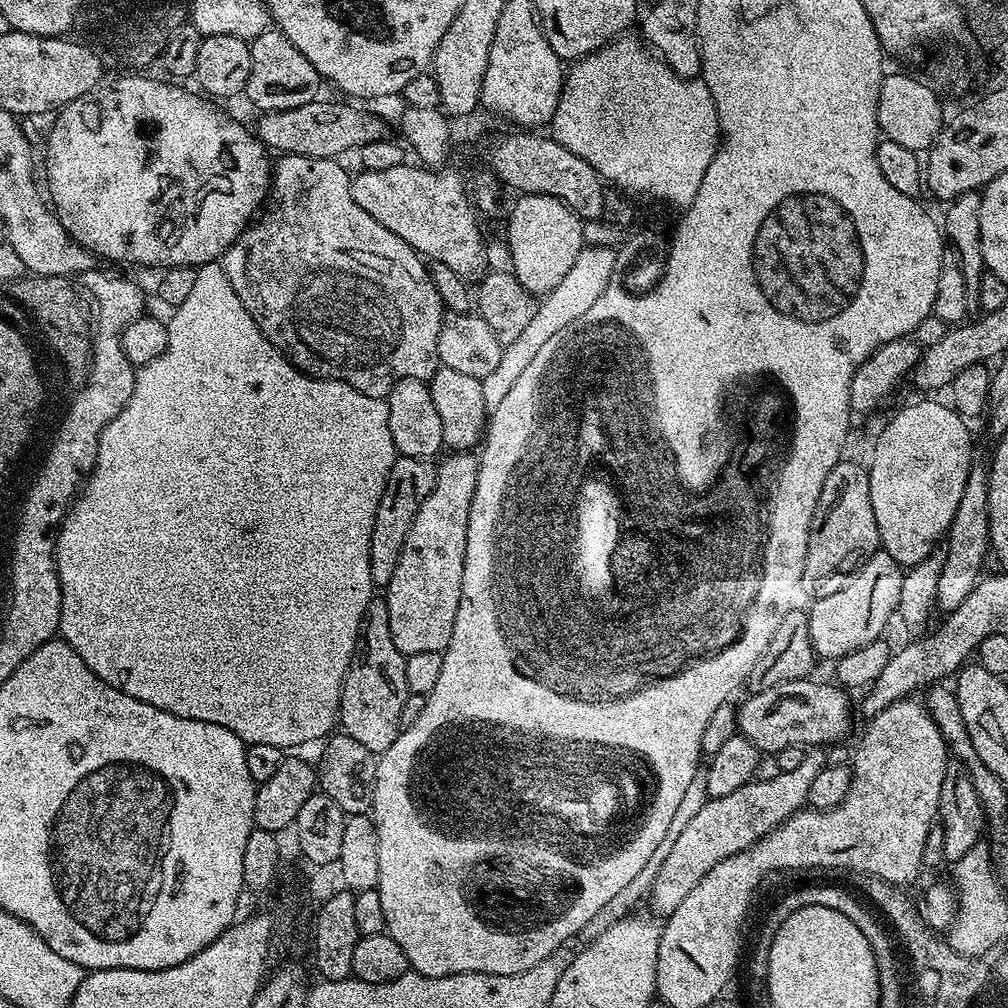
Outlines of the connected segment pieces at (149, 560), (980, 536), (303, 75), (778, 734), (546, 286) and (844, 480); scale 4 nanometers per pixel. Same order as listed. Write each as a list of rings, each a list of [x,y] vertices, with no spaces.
[[[213,262],[199,265],[196,268],[191,294],[186,297],[186,302],[182,302],[175,308],[171,315],[172,320],[167,321],[166,350],[162,350],[162,354],[158,354],[158,358],[154,358],[149,364],[139,365],[134,390],[130,394],[130,402],[126,402],[123,410],[102,430],[92,475],[87,477],[82,491],[72,501],[70,511],[64,517],[64,523],[60,525],[56,533],[56,573],[62,590],[59,635],[74,649],[78,658],[82,658],[82,662],[86,662],[86,666],[90,666],[90,670],[94,670],[94,674],[102,678],[102,682],[130,694],[130,698],[138,698],[138,702],[158,706],[158,710],[166,710],[178,718],[190,718],[198,722],[210,722],[214,726],[222,726],[238,734],[238,738],[243,740],[245,745],[261,744],[262,746],[278,746],[285,750],[296,750],[299,744],[308,744],[311,740],[323,741],[337,727],[340,715],[340,691],[344,685],[344,675],[356,649],[362,614],[374,595],[374,585],[370,578],[370,538],[374,534],[374,518],[378,510],[378,502],[382,502],[382,490],[386,490],[386,478],[390,478],[390,466],[394,466],[398,455],[394,446],[394,438],[390,438],[388,402],[387,399],[378,396],[362,394],[354,390],[354,386],[341,380],[325,380],[301,372],[287,356],[283,356],[264,337],[262,330],[258,330],[254,318],[250,318],[246,306],[242,306],[242,298],[234,294],[234,286],[230,286],[226,278],[223,263]]]
[[[973,459],[972,469],[966,478],[966,486],[962,489],[962,498],[958,501],[958,510],[954,510],[954,522],[950,522],[946,533],[946,562],[942,562],[942,574],[938,577],[938,594],[936,606],[941,613],[953,612],[974,590],[977,580],[985,571],[984,559],[990,556],[990,537],[988,534],[988,469],[989,465]]]
[[[269,26],[251,40],[250,78],[246,97],[261,113],[294,110],[294,106],[306,106],[321,95],[322,81],[318,70],[310,66],[306,54],[275,27]]]
[[[816,679],[782,682],[765,692],[751,693],[736,713],[739,735],[764,754],[775,754],[786,746],[831,746],[843,741],[852,728],[852,712],[854,716],[853,705],[848,705],[849,693],[835,682],[823,684]]]
[[[542,194],[521,195],[508,216],[508,256],[512,259],[510,271],[522,282],[527,292],[537,298],[543,298],[552,292],[572,271],[576,263],[581,263],[584,242],[585,221],[578,213],[570,210],[558,198]]]
[[[840,459],[834,466],[834,470],[826,474],[826,482],[822,482],[822,494],[818,494],[818,506],[810,522],[810,542],[806,546],[806,566],[802,566],[800,583],[800,592],[808,595],[809,601],[826,598],[826,594],[834,594],[842,590],[842,586],[846,586],[851,576],[880,548],[878,522],[874,522],[874,506],[870,506],[868,469],[863,463],[855,464],[848,459]]]

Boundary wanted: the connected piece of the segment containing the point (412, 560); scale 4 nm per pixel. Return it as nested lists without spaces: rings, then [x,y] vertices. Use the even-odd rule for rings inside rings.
[[[471,451],[452,452],[448,454],[448,457],[446,456],[439,461],[436,469],[434,490],[430,490],[430,494],[426,494],[426,502],[422,502],[422,506],[406,534],[406,546],[402,546],[402,558],[398,558],[398,570],[394,570],[394,578],[390,578],[390,582],[386,586],[386,599],[388,602],[388,613],[390,614],[390,634],[394,638],[394,646],[398,646],[398,650],[404,653],[405,656],[423,654],[425,650],[443,652],[450,642],[450,634],[454,634],[454,618],[460,616],[458,602],[462,598],[462,570],[466,562],[466,526],[470,522],[470,502],[474,502],[474,490],[478,486],[480,462]]]

